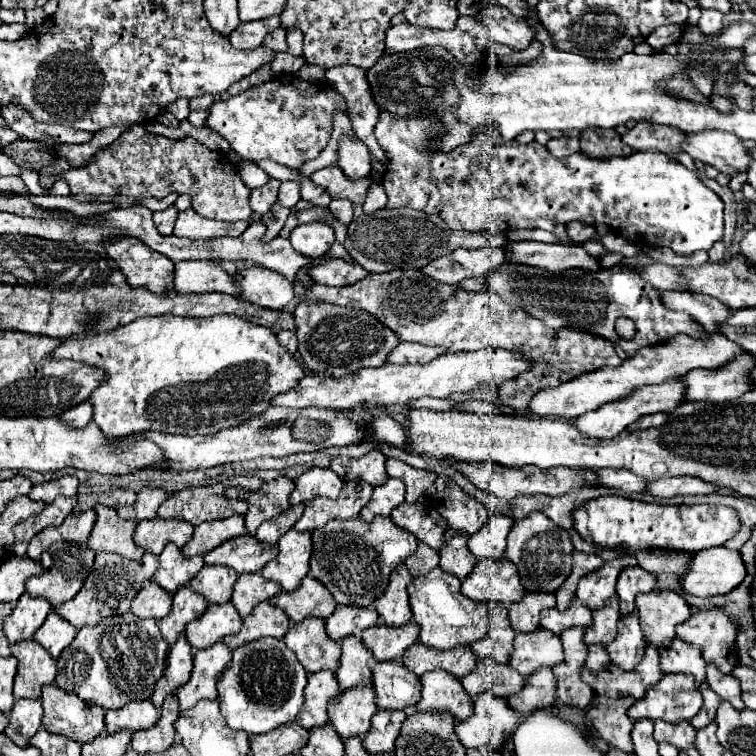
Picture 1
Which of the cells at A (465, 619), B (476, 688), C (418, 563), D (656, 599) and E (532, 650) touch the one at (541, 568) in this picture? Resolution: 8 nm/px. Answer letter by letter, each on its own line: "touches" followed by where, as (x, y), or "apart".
A: apart
B: apart
C: apart
D: apart
E: apart

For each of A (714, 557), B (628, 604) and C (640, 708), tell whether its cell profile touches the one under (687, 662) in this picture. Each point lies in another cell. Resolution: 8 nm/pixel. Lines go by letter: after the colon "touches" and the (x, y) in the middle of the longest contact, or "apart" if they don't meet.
A: apart
B: apart
C: touches (684, 673)

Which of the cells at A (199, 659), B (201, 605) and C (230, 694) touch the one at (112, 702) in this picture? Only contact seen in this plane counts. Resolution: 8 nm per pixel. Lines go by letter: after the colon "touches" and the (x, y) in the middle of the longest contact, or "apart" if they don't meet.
A: apart
B: touches (161, 635)
C: apart

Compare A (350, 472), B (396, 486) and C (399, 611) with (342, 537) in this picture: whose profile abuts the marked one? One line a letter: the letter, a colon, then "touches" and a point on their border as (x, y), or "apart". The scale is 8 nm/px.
A: apart
B: touches (373, 519)
C: touches (388, 581)

